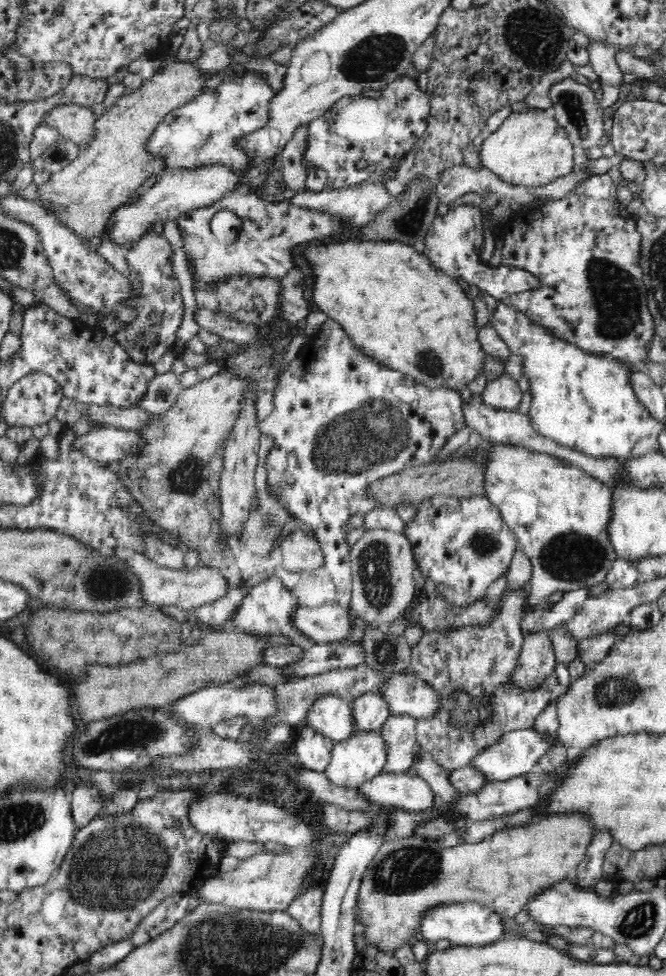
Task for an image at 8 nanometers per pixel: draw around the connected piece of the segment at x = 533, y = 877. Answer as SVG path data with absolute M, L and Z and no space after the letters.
M564 813L536 818L520 827L496 831L481 842L464 843L455 847L444 848L439 846L437 840L420 836L383 842L376 850L372 862L366 866L361 879L355 921L358 918L362 927L356 928L355 934L381 952L394 955L395 950L414 942L415 934L421 930L426 914L432 912L436 906L477 902L492 908L502 918L514 919L527 906L529 897L574 875L576 866L586 854L593 833L586 815Z

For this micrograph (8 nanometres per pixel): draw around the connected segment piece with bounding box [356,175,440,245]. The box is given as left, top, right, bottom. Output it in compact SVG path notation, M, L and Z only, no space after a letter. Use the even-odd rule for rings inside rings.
M416 176L404 186L401 194L392 198L388 207L357 231L357 239L398 241L407 245L414 245L418 240L424 240L428 229L437 217L435 212L438 210L440 200L438 196L434 196L435 192L435 184L428 177Z

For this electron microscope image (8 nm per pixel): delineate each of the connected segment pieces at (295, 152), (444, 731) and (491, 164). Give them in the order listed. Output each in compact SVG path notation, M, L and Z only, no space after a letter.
M300 124L292 138L281 151L282 176L288 187L288 198L284 202L290 202L296 194L304 194L310 191L306 186L306 172L309 167L305 164L304 153L307 147L309 124Z
M517 550L509 566L506 588L498 597L488 624L425 632L411 647L409 671L438 693L436 712L417 719L416 742L448 771L468 766L476 754L496 744L503 734L532 729L536 716L560 697L562 686L554 670L536 688L526 690L514 681L524 640L521 619L532 571L531 560Z
M545 110L516 112L507 116L484 140L480 146L480 162L500 180L533 191L574 170L573 147L566 129L554 117L547 116Z

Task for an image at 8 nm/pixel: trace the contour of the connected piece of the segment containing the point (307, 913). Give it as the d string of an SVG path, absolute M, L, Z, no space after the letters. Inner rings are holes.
M311 885L287 908L287 914L298 921L298 925L313 938L321 938L321 905L323 891Z

